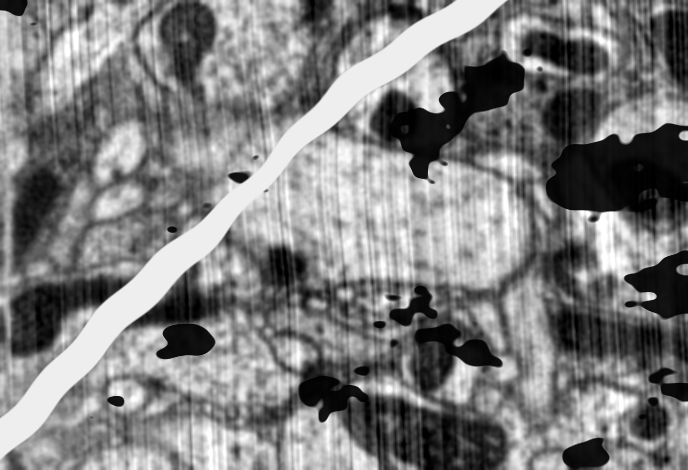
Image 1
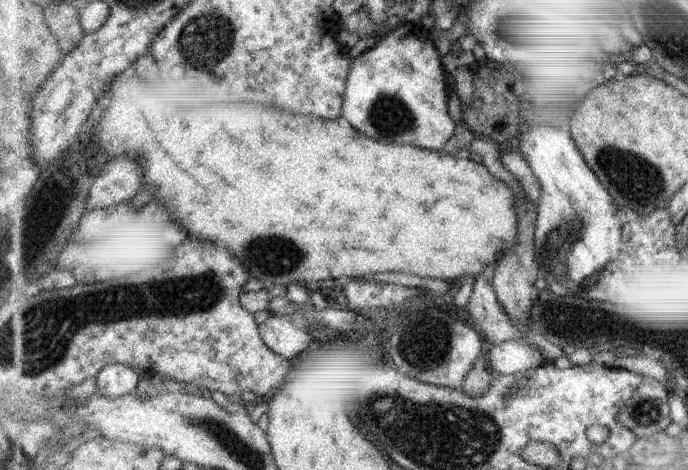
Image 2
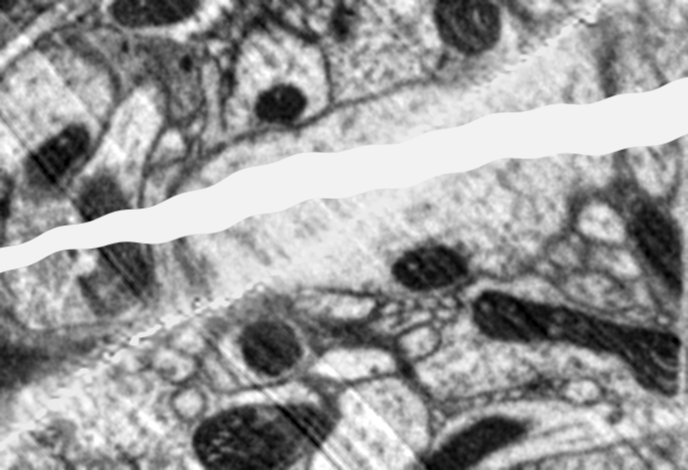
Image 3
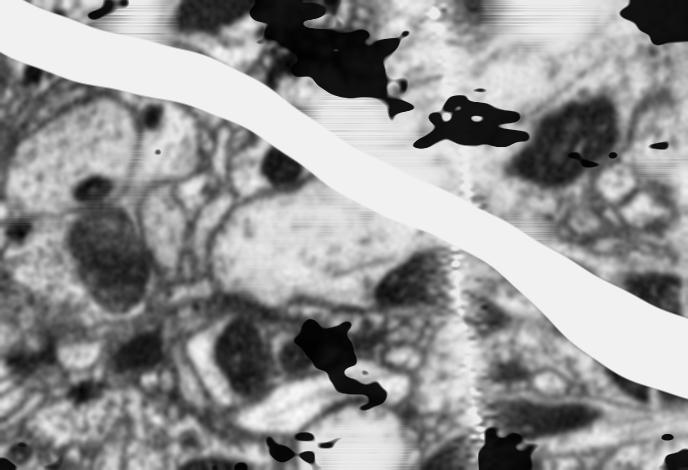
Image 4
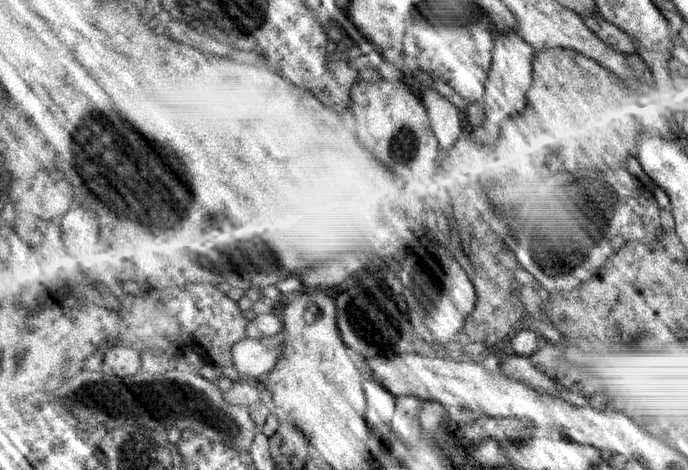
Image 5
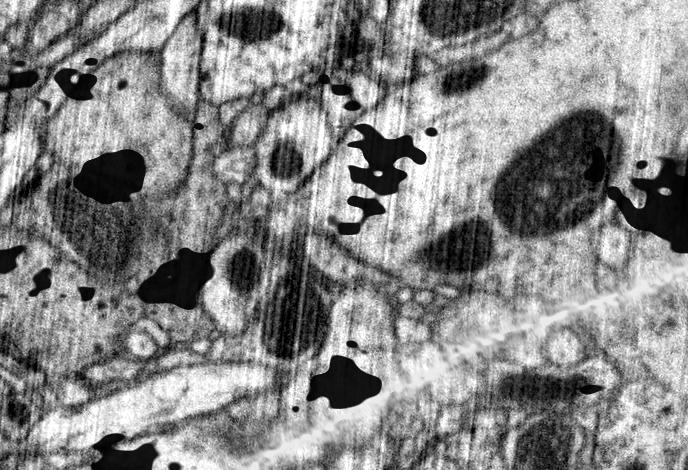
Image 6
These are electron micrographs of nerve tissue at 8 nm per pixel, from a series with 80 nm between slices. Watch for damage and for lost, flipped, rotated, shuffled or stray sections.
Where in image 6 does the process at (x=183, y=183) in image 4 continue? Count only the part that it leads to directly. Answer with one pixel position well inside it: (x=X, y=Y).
(x=237, y=164)

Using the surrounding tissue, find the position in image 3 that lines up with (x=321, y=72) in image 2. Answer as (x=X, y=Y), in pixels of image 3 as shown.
(x=355, y=61)

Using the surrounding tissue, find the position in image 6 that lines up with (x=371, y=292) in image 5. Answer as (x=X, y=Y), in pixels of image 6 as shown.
(x=298, y=294)

